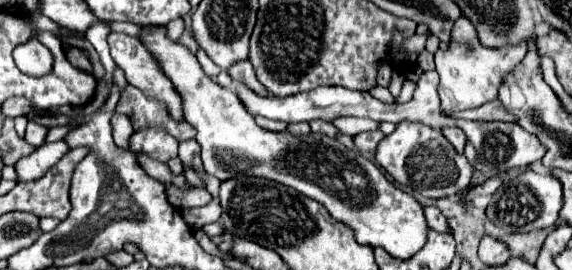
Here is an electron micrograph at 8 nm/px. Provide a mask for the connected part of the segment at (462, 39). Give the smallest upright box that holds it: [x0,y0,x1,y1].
[436,18,526,112]

